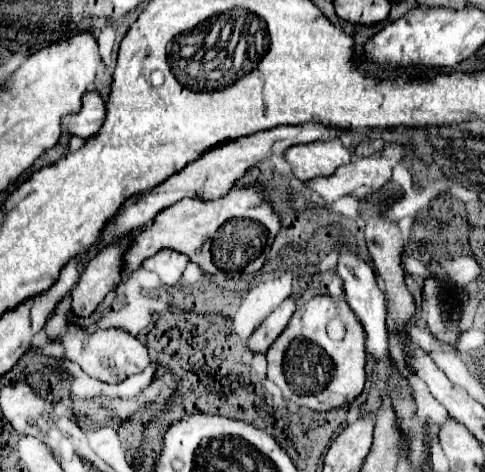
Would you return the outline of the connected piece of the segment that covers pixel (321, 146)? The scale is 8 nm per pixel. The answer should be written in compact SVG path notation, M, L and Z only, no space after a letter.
M326 138L288 148L286 160L292 166L292 174L298 180L308 182L320 176L330 176L338 166L348 164L352 152L340 138Z

